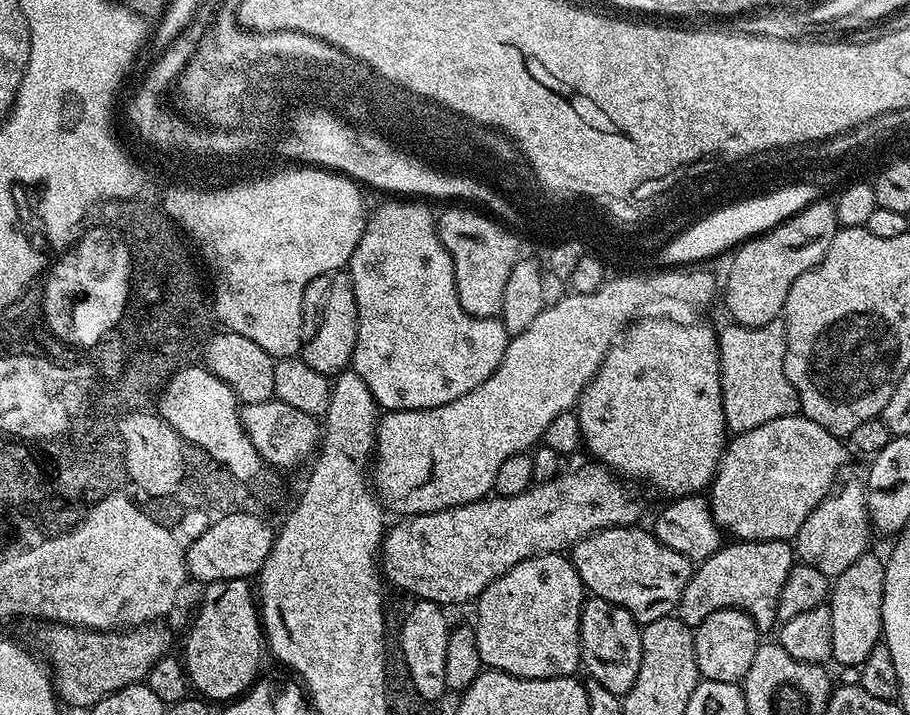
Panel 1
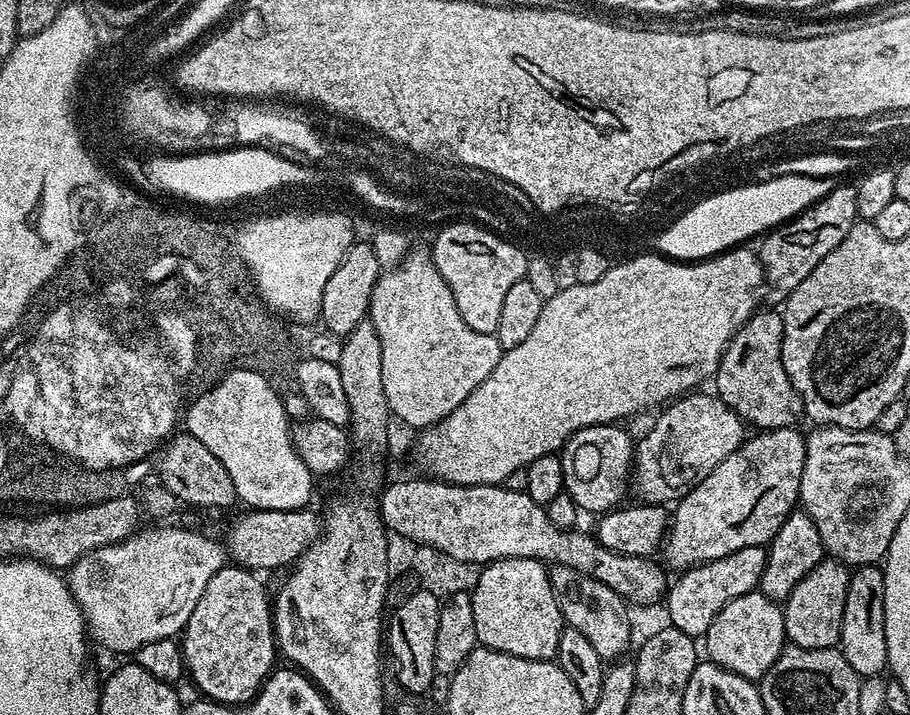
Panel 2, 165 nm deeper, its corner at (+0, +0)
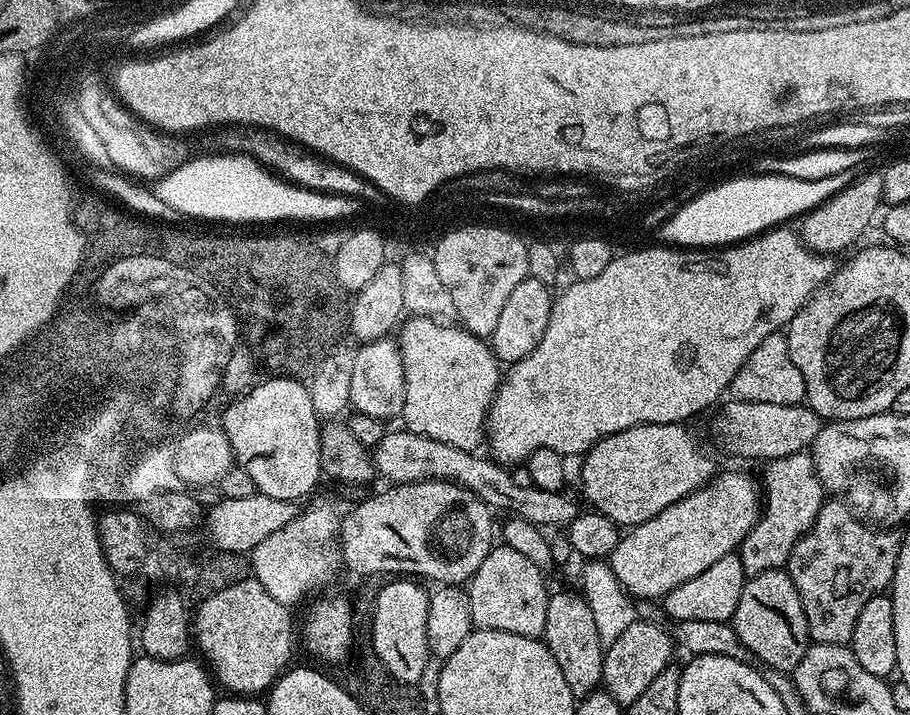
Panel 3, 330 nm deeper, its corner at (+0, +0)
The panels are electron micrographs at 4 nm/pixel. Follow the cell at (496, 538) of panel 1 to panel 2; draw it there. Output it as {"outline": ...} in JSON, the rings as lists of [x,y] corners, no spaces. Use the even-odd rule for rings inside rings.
{"outline":[[[696,390],[671,401],[659,413],[661,416],[653,422],[652,429],[641,440],[639,437],[635,441],[634,467],[630,484],[634,492],[636,488],[637,494],[640,495],[637,497],[643,503],[668,506],[673,502],[679,502],[684,496],[690,494],[724,458],[729,458],[730,454],[734,454],[739,447],[743,446],[746,439],[745,420],[734,410],[730,410],[730,406],[726,406],[726,402],[722,402],[719,396],[711,391],[708,391],[709,393],[704,391]]]}

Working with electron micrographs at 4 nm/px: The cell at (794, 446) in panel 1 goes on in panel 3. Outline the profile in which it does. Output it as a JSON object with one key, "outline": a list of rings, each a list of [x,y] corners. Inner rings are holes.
{"outline":[[[740,472],[719,473],[698,491],[691,492],[686,498],[672,503],[654,518],[633,525],[624,535],[621,535],[618,546],[608,557],[608,563],[614,570],[615,577],[634,598],[663,599],[670,590],[674,590],[675,586],[680,586],[697,574],[702,574],[707,567],[718,562],[719,558],[731,555],[739,549],[746,534],[757,522],[760,509],[759,496],[757,481],[755,484],[748,475]]]}

